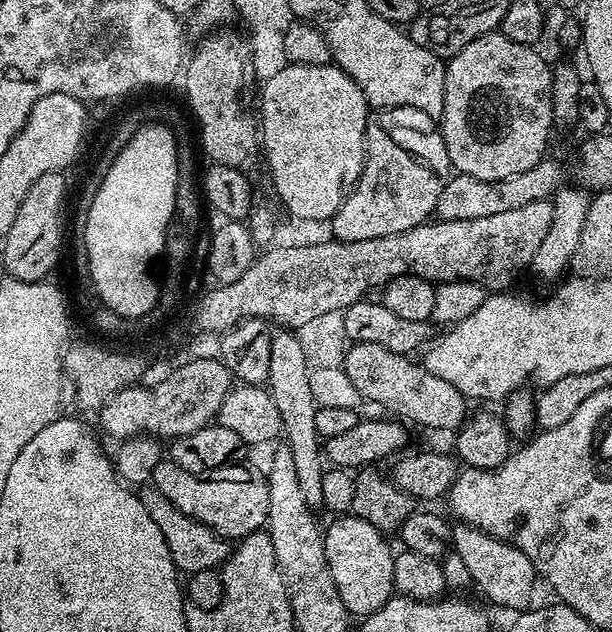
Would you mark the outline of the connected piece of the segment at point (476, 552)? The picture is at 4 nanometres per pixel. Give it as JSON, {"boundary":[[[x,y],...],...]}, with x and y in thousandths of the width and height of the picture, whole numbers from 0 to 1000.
{"boundary":[[[748,834],[742,843],[740,873],[755,886],[758,897],[765,897],[770,921],[807,957],[822,957],[827,964],[858,967],[868,962],[866,943],[873,938],[876,908],[873,894],[856,878],[851,866],[832,862],[801,843],[789,843],[786,837],[773,834]]]}

